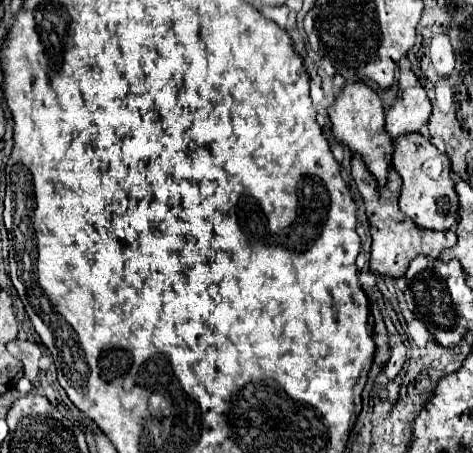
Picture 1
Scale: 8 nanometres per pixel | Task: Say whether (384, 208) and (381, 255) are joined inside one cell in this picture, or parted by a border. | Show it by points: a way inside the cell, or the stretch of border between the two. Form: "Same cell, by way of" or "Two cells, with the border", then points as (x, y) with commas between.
Same cell, by way of (382, 239)

